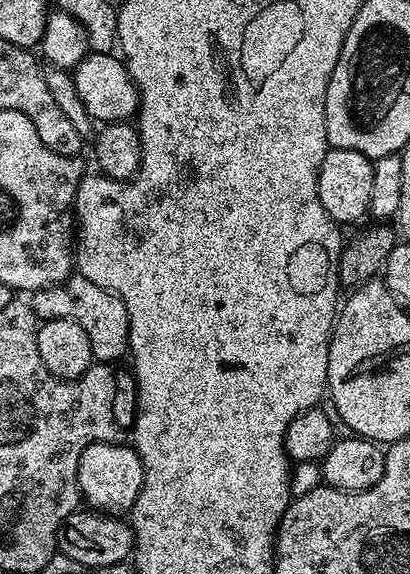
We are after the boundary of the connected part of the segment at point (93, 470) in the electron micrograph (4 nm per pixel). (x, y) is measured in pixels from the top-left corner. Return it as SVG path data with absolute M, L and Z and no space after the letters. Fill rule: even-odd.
M99 441L80 453L78 489L87 508L103 515L125 516L132 508L144 481L142 458L133 446L115 441Z

